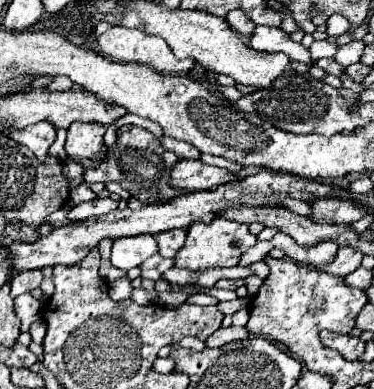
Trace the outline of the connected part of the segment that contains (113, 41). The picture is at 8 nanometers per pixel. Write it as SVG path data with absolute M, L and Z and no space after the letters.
M112 26L98 38L98 46L114 62L138 62L156 72L188 72L194 66L192 58L176 58L162 38L136 28Z

